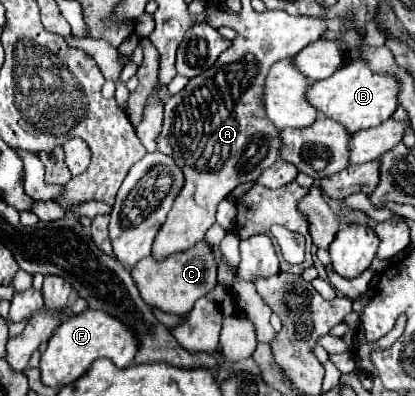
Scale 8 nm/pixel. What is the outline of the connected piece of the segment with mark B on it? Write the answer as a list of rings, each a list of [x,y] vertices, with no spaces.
[[[356,60],[350,64],[344,64],[342,70],[336,70],[330,78],[318,80],[308,86],[306,100],[324,116],[330,118],[346,128],[348,134],[354,134],[362,128],[372,128],[386,118],[390,118],[398,106],[398,82],[390,76],[380,76],[372,72],[366,62]]]

